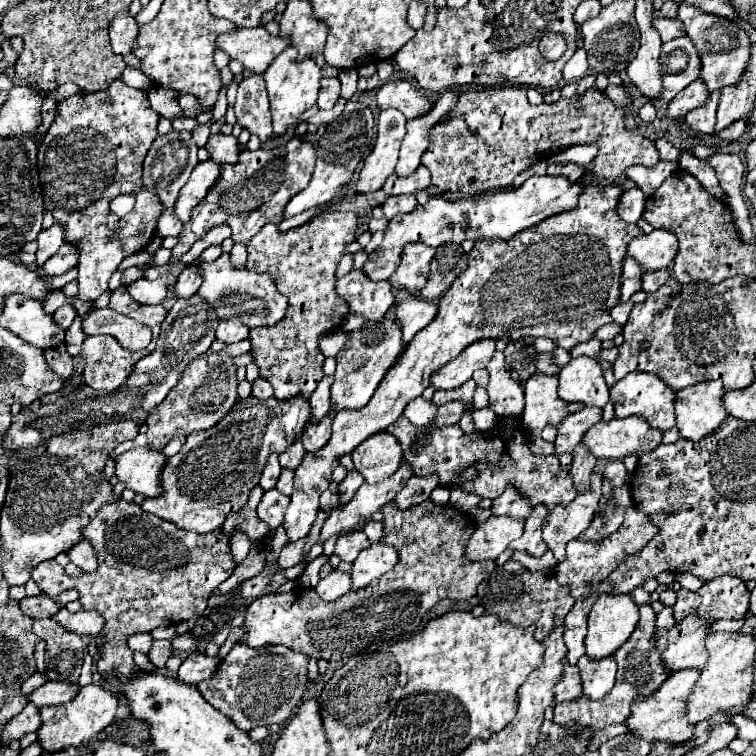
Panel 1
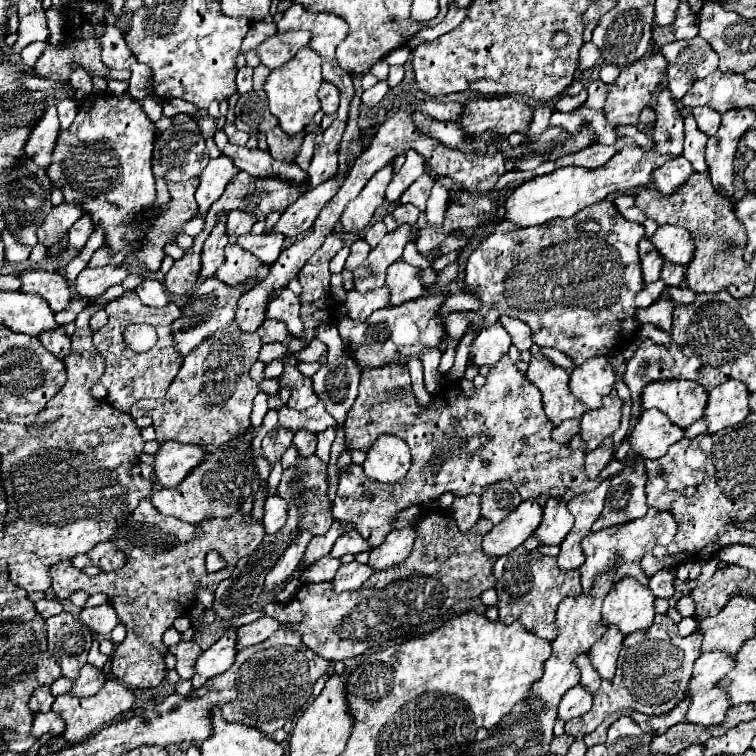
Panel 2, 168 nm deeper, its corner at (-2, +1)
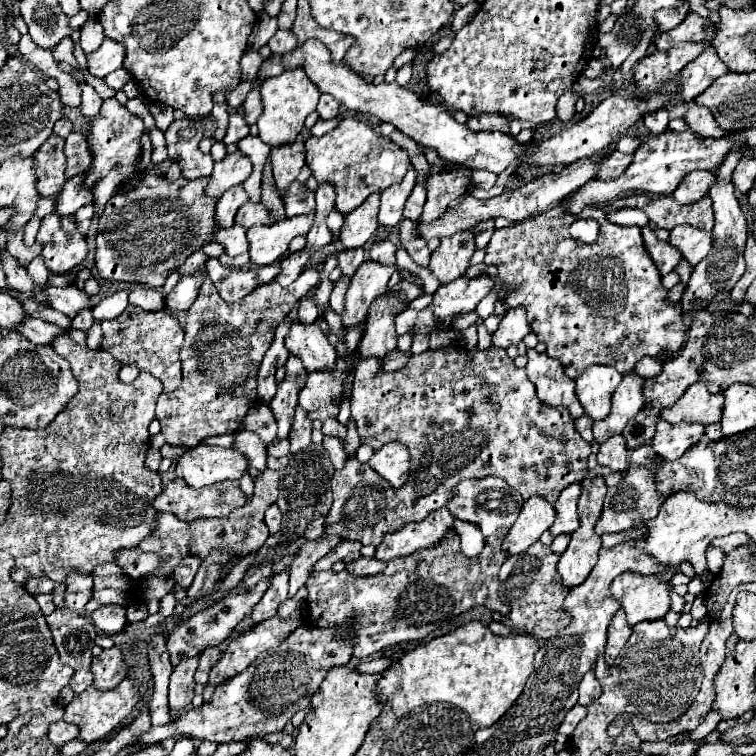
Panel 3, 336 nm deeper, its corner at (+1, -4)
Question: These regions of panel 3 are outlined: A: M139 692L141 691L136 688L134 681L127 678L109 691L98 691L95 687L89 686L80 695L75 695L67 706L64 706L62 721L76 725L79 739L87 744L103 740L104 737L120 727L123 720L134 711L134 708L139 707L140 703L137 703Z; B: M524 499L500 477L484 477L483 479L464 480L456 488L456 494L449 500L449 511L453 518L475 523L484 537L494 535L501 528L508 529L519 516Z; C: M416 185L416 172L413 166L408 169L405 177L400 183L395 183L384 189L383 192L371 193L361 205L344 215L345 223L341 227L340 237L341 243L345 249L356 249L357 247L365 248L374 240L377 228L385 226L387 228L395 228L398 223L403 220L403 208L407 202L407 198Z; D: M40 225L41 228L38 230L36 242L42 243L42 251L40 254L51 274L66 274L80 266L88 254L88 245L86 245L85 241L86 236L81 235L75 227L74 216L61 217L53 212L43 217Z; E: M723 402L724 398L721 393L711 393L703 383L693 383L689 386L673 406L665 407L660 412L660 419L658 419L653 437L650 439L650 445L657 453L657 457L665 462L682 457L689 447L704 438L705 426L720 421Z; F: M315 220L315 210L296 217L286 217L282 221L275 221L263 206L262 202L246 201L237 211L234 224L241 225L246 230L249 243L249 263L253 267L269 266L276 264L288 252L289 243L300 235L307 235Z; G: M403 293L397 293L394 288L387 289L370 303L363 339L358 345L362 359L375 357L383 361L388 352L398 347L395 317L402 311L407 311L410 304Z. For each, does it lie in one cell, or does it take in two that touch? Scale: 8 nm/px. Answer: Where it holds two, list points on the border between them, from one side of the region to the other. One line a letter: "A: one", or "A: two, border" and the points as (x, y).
A: one
B: one
C: two, border (380, 192), (377, 214), (377, 220), (380, 225)
D: one
E: two, border (660, 418), (671, 424), (686, 421), (698, 422), (704, 426)
F: two, border (276, 222), (256, 224), (246, 230)
G: one

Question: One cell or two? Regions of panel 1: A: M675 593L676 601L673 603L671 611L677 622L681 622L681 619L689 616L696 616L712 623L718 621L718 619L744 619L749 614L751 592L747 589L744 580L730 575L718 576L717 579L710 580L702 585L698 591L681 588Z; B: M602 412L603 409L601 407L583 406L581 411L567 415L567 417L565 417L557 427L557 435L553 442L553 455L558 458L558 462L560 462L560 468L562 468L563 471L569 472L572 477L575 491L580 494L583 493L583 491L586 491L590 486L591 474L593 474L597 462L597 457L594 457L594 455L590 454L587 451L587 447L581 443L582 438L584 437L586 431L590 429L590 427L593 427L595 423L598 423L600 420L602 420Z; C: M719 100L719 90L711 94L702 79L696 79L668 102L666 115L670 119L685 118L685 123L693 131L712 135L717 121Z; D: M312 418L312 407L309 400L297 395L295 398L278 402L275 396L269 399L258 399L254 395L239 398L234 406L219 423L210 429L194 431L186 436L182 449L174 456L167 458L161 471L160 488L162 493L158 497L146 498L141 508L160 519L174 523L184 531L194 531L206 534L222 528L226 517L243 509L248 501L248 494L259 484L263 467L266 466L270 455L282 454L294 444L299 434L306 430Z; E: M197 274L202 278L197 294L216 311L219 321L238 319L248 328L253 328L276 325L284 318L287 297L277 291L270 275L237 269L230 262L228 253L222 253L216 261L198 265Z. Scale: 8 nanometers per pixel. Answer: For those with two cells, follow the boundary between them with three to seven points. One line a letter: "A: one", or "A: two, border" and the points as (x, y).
A: one
B: two, border (580, 441), (572, 451), (569, 471)
C: two, border (710, 93), (702, 104), (690, 110), (685, 117)
D: one
E: one

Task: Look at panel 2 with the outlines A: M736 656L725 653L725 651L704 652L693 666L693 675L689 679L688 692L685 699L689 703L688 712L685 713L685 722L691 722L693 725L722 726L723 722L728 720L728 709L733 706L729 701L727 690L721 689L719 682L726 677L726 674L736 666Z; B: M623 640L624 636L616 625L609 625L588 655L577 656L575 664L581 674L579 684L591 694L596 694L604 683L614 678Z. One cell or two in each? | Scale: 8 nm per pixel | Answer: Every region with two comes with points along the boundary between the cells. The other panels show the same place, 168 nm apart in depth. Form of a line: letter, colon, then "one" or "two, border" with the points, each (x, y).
A: one
B: two, border (588, 655), (588, 659), (604, 682)

